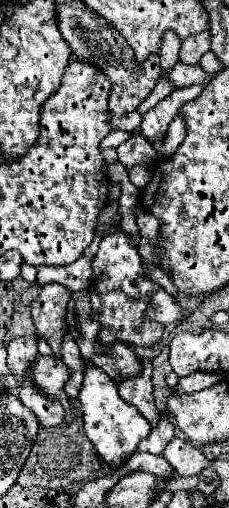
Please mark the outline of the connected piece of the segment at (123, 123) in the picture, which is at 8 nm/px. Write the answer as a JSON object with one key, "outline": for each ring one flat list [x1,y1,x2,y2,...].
{"outline":[[137,111,135,113,129,113,129,115,123,115,123,117,115,117,111,115,111,127,113,129,123,129,123,131,133,131,137,129,142,120,137,120]]}

